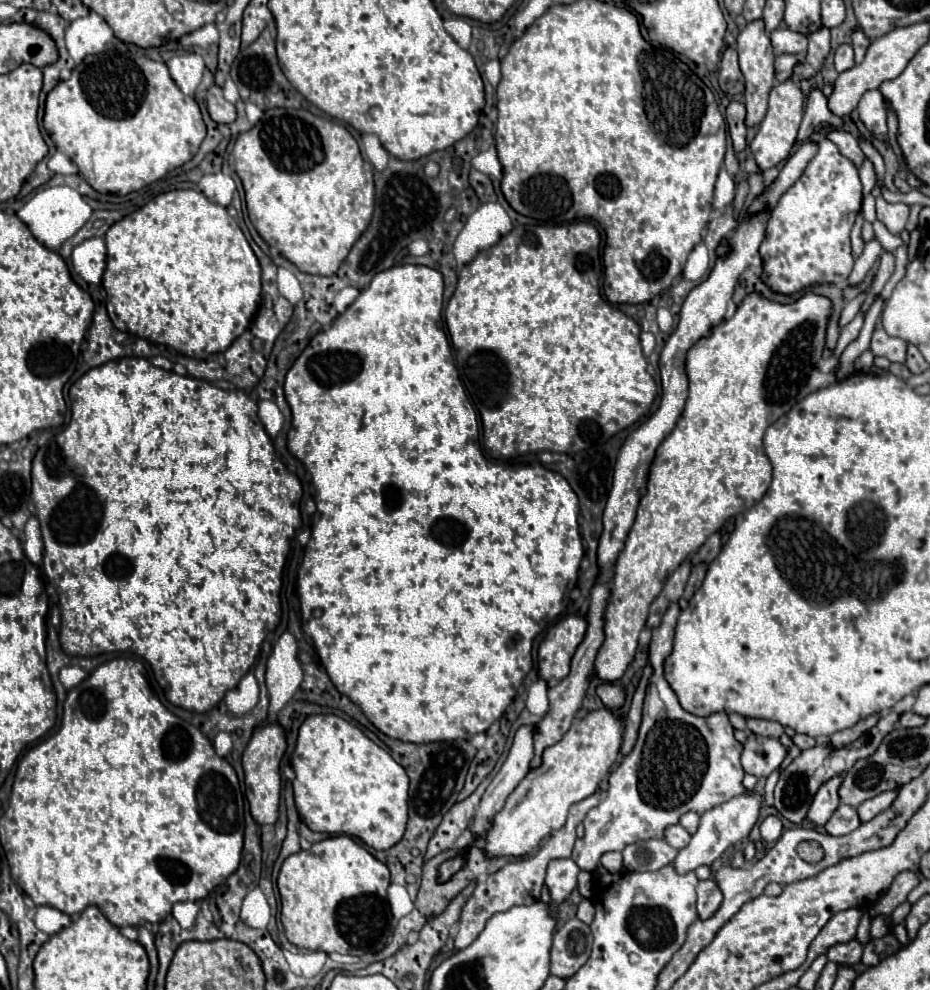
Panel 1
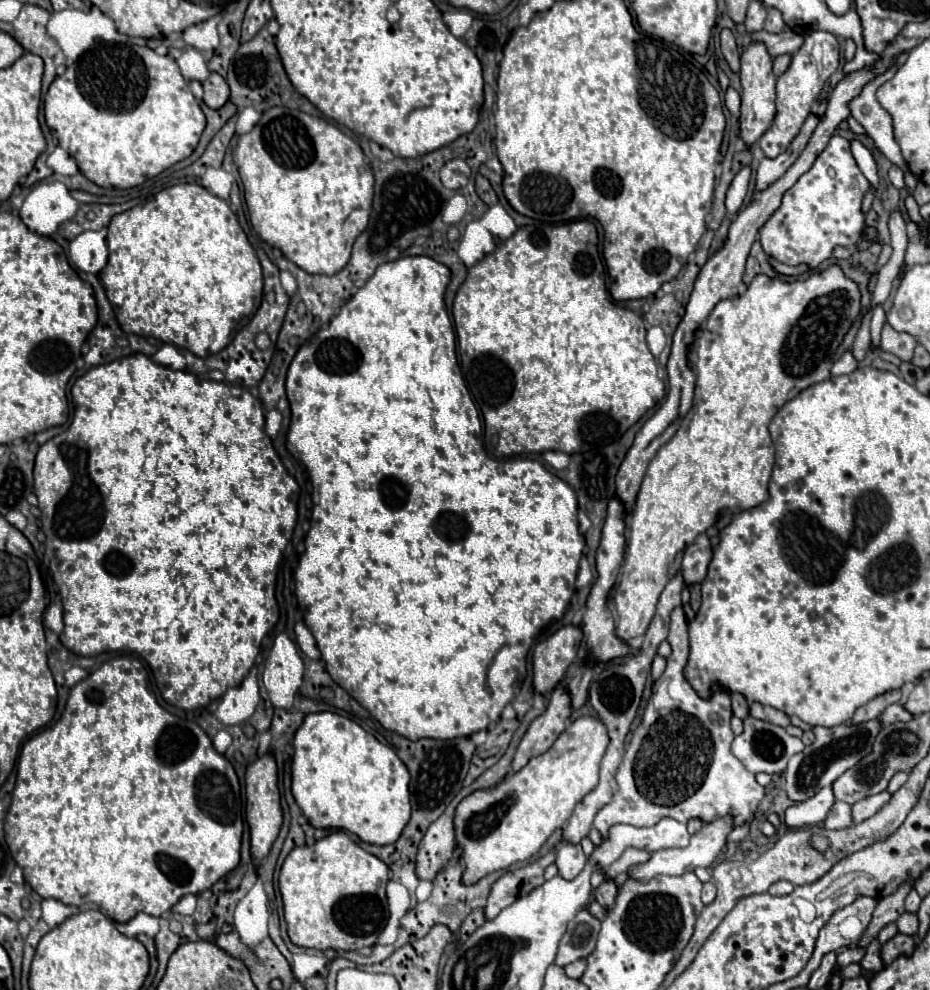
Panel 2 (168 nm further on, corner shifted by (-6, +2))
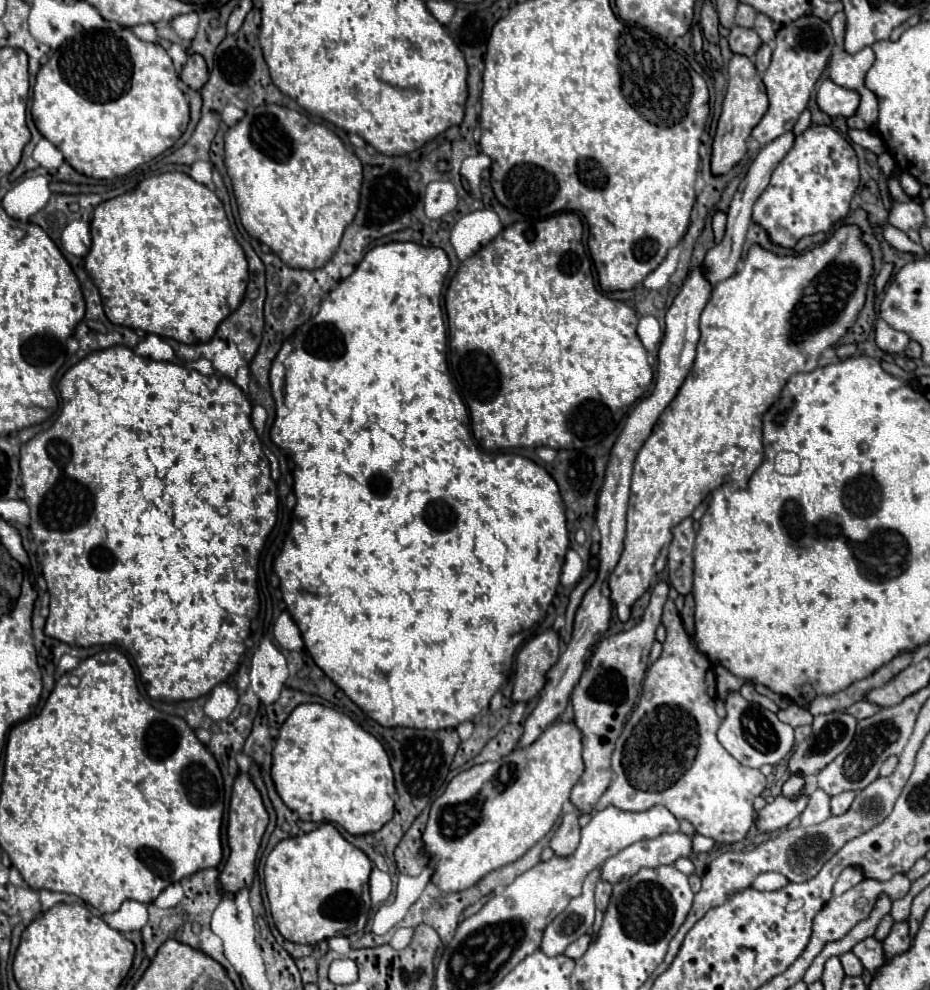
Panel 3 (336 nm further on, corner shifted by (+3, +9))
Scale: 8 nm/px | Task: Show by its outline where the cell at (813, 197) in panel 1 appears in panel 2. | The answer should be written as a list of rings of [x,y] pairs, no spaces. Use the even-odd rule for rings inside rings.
[[[832,136],[812,168],[784,192],[780,208],[760,228],[766,254],[790,266],[806,262],[814,270],[820,262],[832,258],[834,246],[848,248],[856,244],[864,228],[862,198],[868,190],[870,182],[860,172],[850,152],[850,142],[842,136]]]

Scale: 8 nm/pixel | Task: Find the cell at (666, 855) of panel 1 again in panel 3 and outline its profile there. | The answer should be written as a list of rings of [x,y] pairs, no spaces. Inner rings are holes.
[[[601,867],[593,869],[585,883],[583,883],[583,893],[575,897],[567,909],[557,915],[543,933],[541,941],[541,951],[549,957],[561,955],[567,945],[577,941],[583,933],[589,933],[595,921],[595,901],[593,901],[593,891],[597,881],[601,879]]]

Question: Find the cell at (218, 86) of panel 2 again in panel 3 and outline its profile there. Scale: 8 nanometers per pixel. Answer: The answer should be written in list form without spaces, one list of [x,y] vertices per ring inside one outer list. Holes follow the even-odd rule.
[[[189,55],[189,61],[183,67],[181,79],[191,87],[191,89],[201,89],[207,83],[209,71],[207,71],[207,63],[201,55]]]

